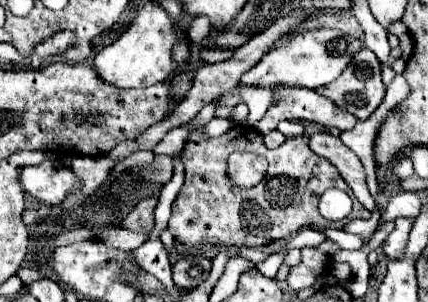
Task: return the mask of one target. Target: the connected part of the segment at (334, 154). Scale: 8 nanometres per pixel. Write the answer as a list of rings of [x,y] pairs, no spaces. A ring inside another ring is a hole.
[[[315,133],[309,139],[309,147],[311,151],[315,151],[319,157],[329,159],[341,173],[341,177],[345,179],[345,183],[353,189],[357,201],[367,209],[367,211],[375,211],[375,201],[369,193],[367,181],[365,181],[365,169],[359,161],[359,157],[341,143],[339,137],[333,137],[331,133]]]

